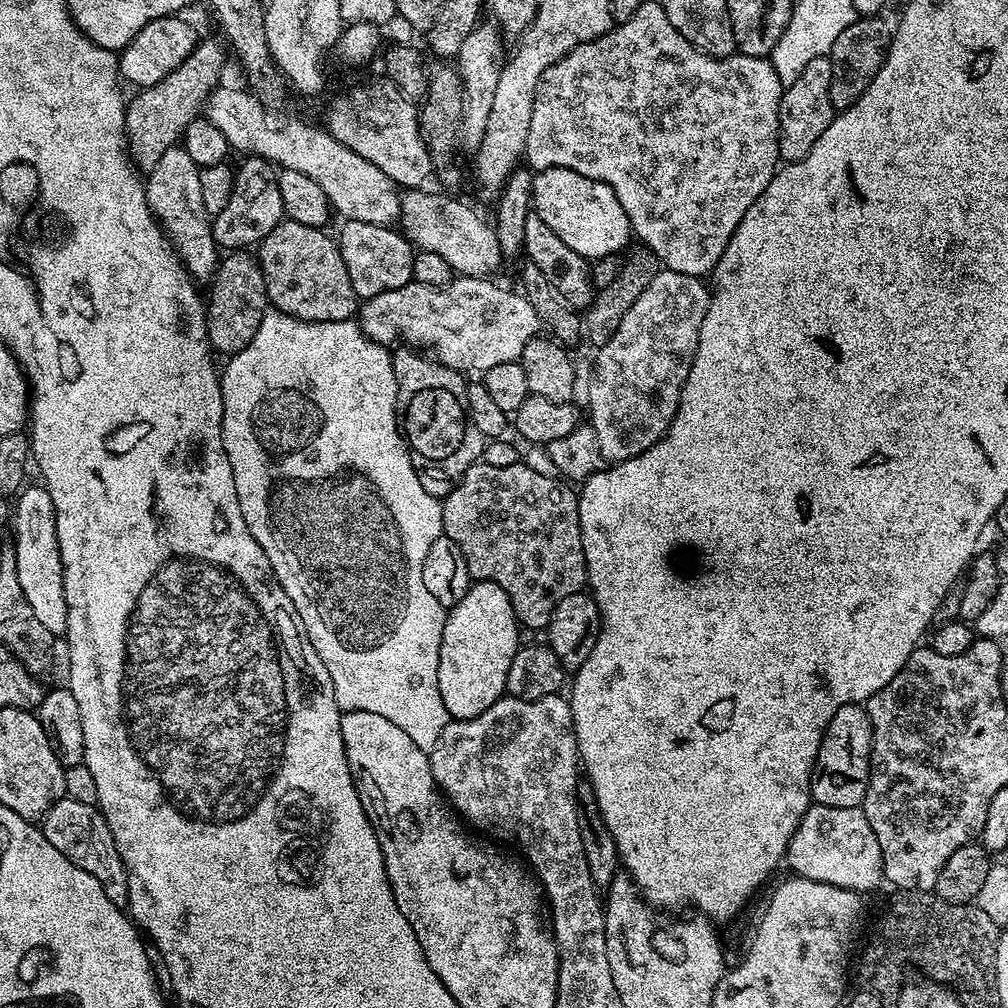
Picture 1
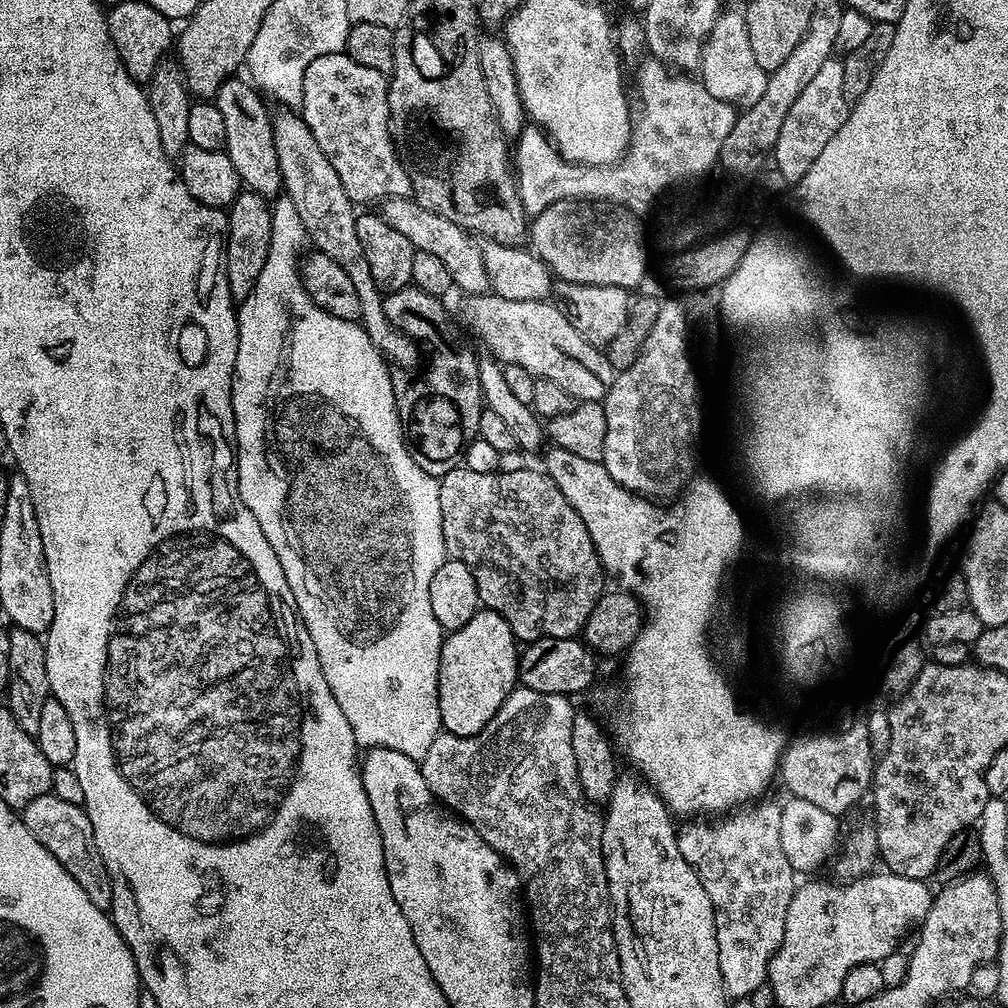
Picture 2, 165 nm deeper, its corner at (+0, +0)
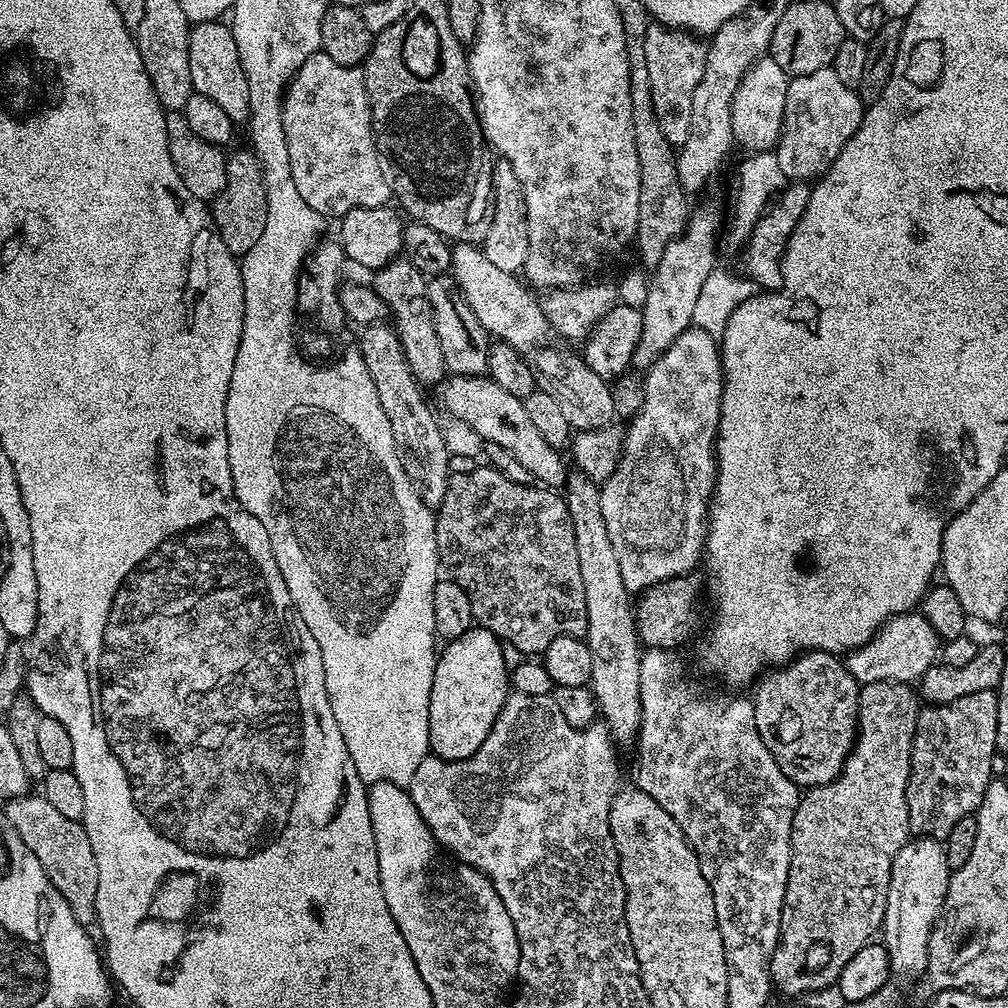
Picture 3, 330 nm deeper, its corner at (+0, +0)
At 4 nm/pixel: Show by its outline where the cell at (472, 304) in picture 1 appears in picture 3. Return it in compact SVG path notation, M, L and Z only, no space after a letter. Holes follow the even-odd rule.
M539 347L530 356L530 363L536 374L539 391L560 400L558 406L562 410L562 415L574 430L585 432L591 428L601 428L613 423L616 412L609 381L593 372L579 355L567 356L566 353L559 352L558 349L552 347Z

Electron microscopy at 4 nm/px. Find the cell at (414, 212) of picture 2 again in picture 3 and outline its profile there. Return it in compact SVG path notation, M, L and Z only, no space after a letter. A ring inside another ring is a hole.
M457 243L452 250L451 275L456 277L462 294L466 294L466 302L470 302L470 310L474 310L474 315L478 317L478 322L482 322L489 337L523 352L549 343L552 332L543 303L532 297L533 289L519 275L493 266L490 258L486 258L483 247Z

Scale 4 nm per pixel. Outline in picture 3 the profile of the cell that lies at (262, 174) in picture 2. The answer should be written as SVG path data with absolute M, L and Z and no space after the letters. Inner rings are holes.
M220 20L191 25L188 49L192 91L206 94L206 98L211 98L219 108L226 110L226 114L230 114L233 124L243 125L250 114L250 90L238 58L238 42L234 42L231 27Z

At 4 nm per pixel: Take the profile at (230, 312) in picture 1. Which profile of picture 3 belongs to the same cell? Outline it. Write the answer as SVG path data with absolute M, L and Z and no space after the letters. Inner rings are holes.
M255 152L231 153L226 162L226 178L226 186L211 201L210 215L215 231L219 232L222 242L226 242L228 255L239 258L254 247L266 226L266 190Z

